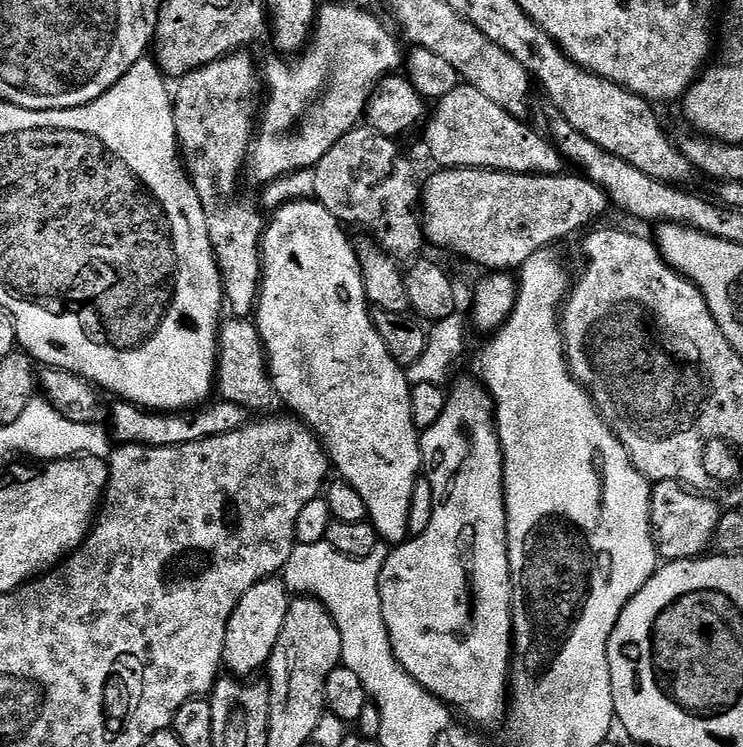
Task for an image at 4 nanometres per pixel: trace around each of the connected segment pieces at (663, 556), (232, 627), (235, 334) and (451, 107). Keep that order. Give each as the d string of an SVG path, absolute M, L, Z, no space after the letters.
M660 478L652 484L650 523L656 555L661 561L690 560L709 551L722 511L722 505L710 497L711 495L697 492L678 480Z
M283 579L259 580L234 606L230 622L226 626L223 667L238 676L251 676L259 670L267 669L274 646L278 646L278 634L282 634L282 622L286 622L290 593Z
M228 318L220 325L218 392L223 399L249 410L268 408L277 403L276 388L268 371L268 353L251 319Z
M453 83L450 94L441 96L433 108L422 133L433 162L440 168L489 168L527 176L559 176L565 171L564 156L545 133L544 137L521 117L511 116L474 86Z

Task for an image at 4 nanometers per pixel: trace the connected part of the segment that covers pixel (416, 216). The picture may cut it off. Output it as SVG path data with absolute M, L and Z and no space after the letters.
M357 126L345 134L338 143L324 155L315 166L312 176L312 188L315 199L330 214L340 219L341 224L361 228L364 234L375 240L384 251L396 257L397 261L408 262L419 257L426 248L424 226L420 210L421 181L416 181L416 172L410 161L404 157L397 141L391 136L378 134L378 130L367 126Z

